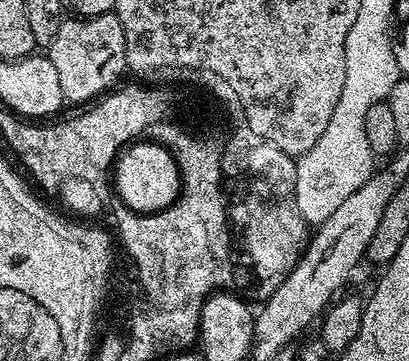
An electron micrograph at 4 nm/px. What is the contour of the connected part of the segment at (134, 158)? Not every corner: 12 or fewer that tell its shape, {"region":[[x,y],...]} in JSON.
{"region":[[152,140],[113,165],[119,201],[136,213],[180,197],[176,157]]}

